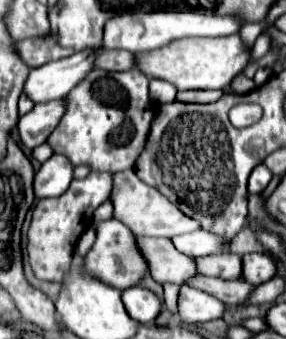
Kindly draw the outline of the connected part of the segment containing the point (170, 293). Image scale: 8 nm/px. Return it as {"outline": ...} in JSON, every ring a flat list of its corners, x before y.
{"outline":[[168,284,168,286,164,286,164,302,166,302,166,308,168,308,168,312,172,310,172,316,176,318,178,316,178,286,172,286,172,284]]}

